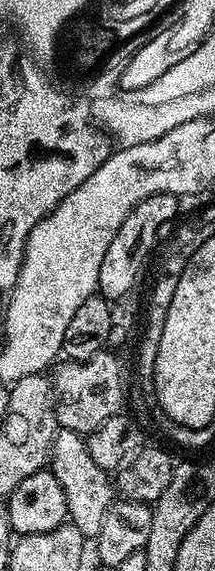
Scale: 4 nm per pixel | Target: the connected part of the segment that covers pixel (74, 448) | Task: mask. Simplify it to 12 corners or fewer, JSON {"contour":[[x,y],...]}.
{"contour":[[62,429],[51,469],[68,521],[96,539],[115,501],[110,471],[88,441]]}

